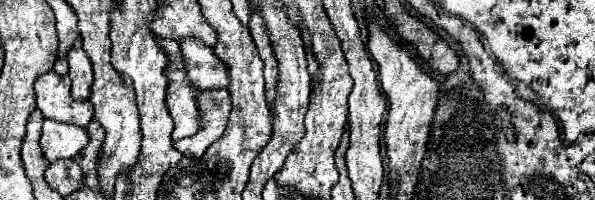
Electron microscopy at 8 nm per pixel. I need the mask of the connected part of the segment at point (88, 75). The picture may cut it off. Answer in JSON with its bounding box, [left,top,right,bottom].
[67,38,93,100]

